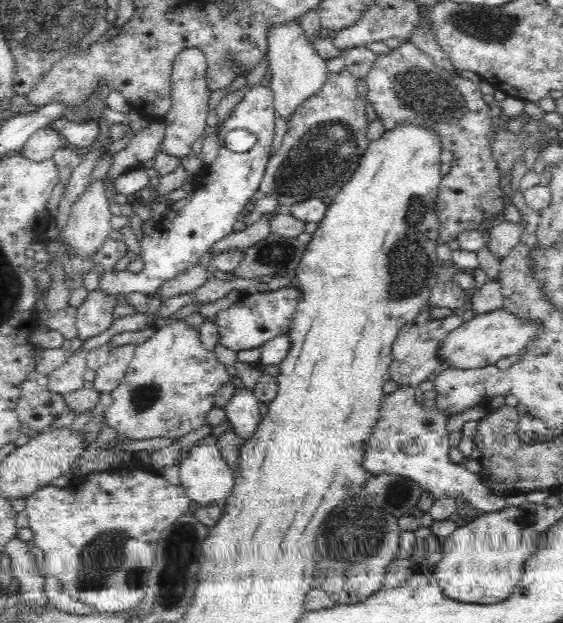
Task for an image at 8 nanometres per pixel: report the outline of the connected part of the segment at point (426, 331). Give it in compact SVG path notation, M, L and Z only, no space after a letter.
M428 302L424 304L420 313L411 322L405 323L396 336L392 348L393 360L387 371L388 376L383 387L384 393L394 393L400 386L413 387L416 390L421 383L434 377L442 367L442 362L437 355L437 348L441 346L449 332L454 331L464 322L464 318L456 314L431 320L430 305Z

